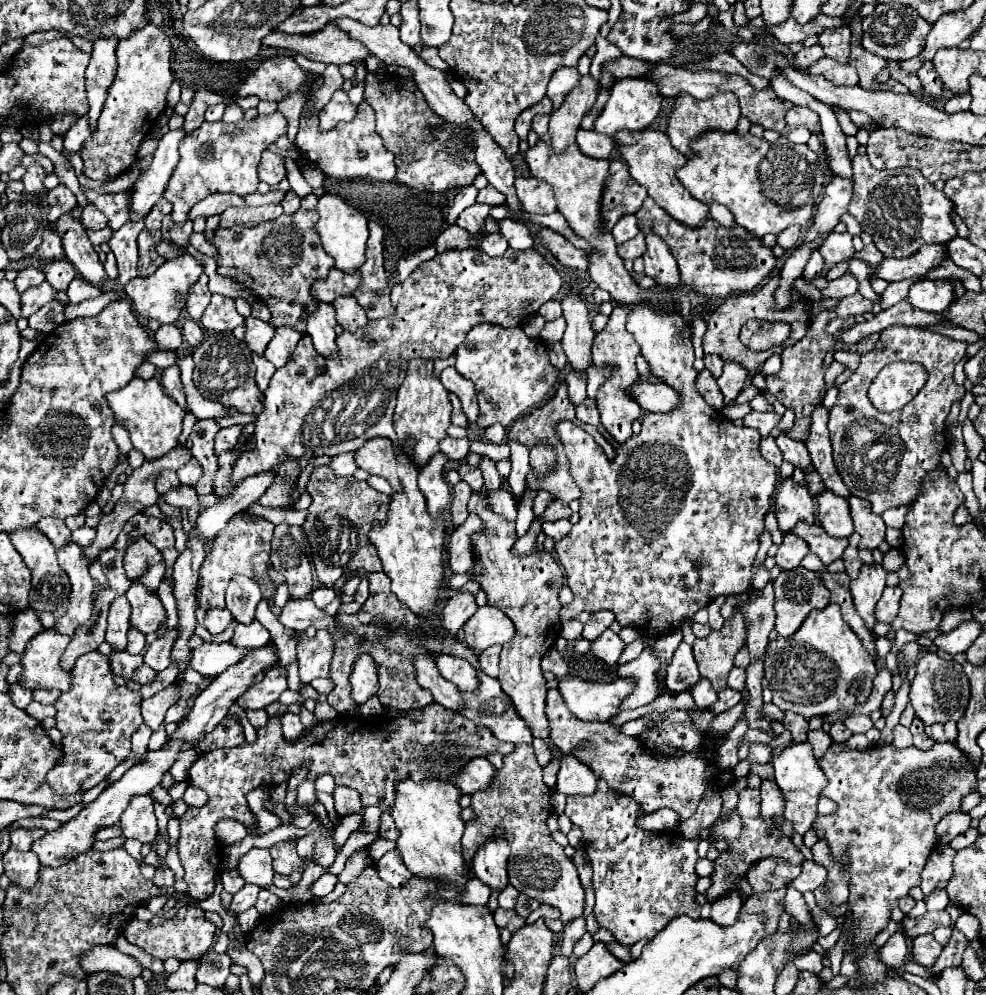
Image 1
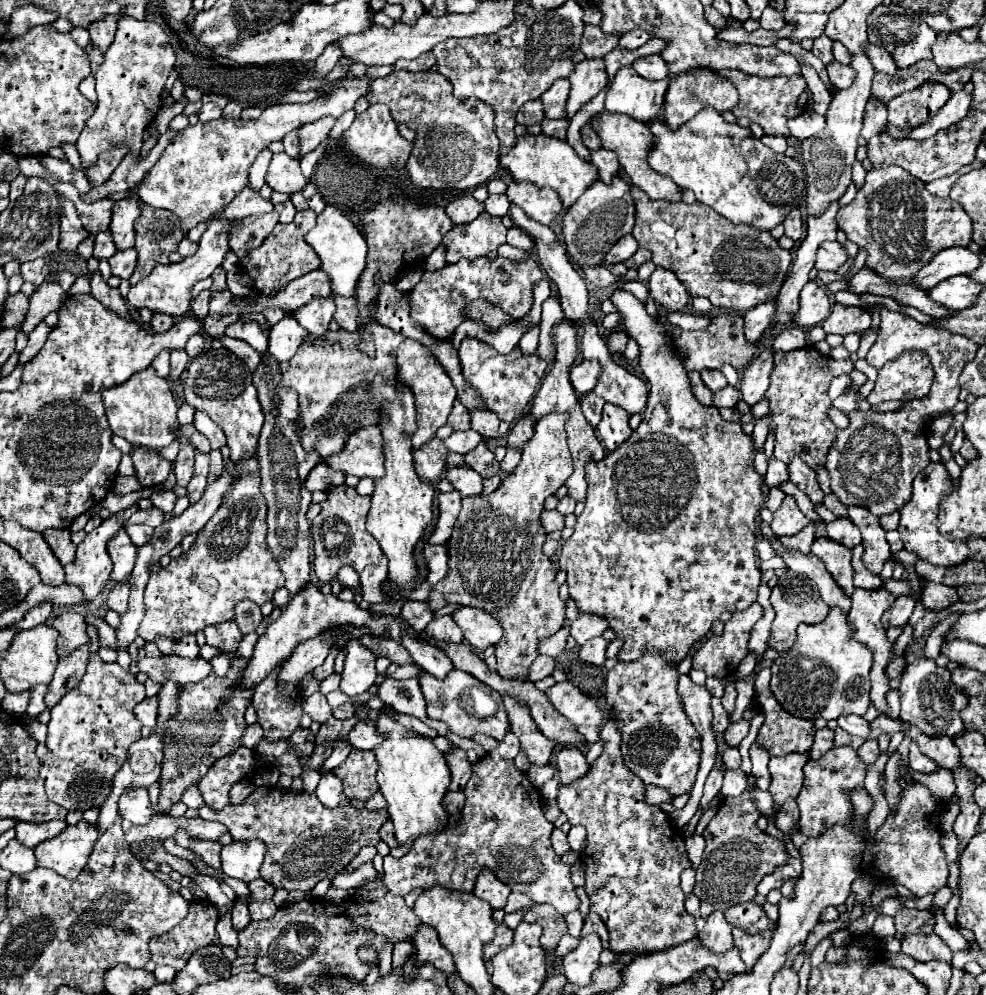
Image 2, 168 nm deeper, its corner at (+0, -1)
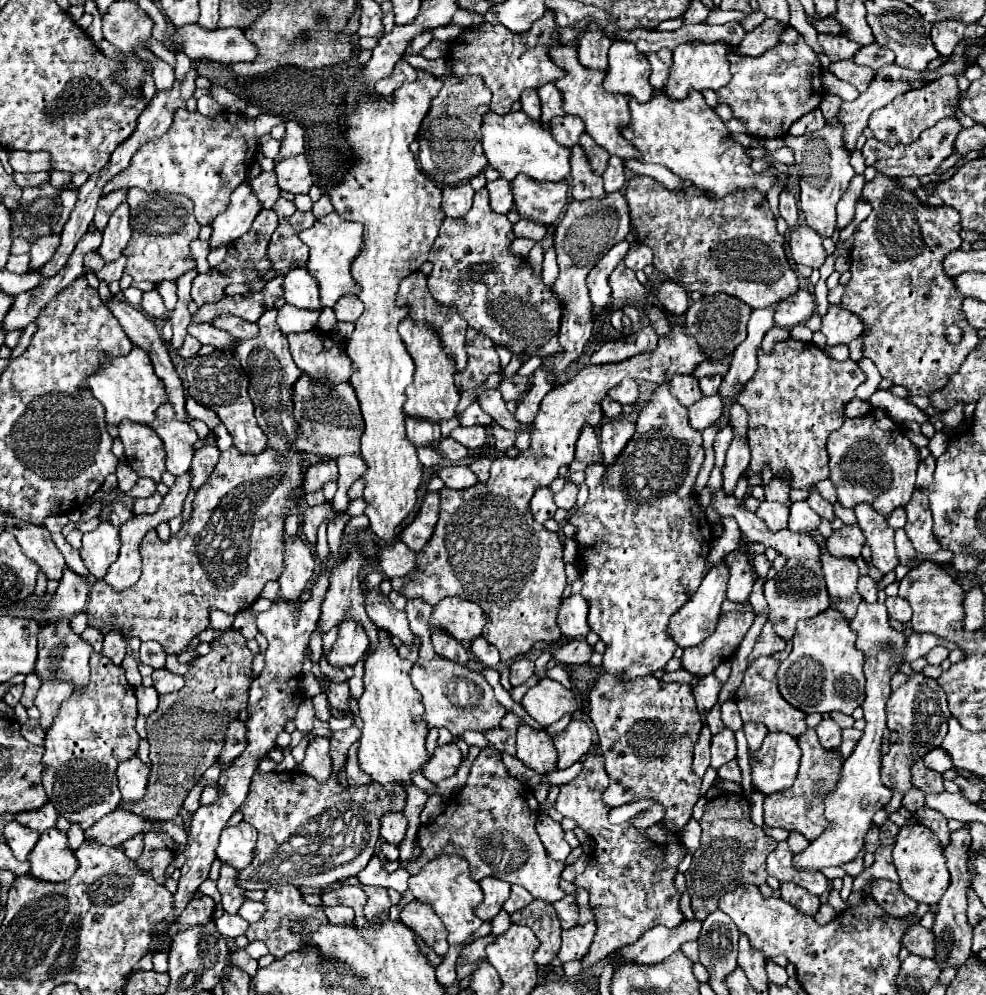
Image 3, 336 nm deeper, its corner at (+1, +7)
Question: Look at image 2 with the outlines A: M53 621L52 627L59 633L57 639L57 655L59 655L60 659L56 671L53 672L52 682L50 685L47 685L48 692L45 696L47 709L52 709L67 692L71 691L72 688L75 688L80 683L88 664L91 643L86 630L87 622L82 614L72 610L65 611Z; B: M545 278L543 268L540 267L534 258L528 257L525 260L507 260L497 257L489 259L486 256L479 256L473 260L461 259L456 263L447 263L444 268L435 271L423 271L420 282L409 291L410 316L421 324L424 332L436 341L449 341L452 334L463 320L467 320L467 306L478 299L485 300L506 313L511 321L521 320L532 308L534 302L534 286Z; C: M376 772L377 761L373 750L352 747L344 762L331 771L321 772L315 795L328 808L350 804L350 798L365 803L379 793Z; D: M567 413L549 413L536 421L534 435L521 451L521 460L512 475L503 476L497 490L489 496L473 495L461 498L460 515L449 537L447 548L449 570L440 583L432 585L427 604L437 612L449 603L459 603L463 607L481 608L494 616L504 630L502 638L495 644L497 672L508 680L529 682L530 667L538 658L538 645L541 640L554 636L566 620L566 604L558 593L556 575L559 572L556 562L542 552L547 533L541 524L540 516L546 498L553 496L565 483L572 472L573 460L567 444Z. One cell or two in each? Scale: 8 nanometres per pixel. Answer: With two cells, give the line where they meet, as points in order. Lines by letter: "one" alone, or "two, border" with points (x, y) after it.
A: two, border (88, 640), (69, 654), (63, 655), (60, 658)
B: one
C: two, border (331, 770), (340, 781), (344, 794), (349, 799)
D: one

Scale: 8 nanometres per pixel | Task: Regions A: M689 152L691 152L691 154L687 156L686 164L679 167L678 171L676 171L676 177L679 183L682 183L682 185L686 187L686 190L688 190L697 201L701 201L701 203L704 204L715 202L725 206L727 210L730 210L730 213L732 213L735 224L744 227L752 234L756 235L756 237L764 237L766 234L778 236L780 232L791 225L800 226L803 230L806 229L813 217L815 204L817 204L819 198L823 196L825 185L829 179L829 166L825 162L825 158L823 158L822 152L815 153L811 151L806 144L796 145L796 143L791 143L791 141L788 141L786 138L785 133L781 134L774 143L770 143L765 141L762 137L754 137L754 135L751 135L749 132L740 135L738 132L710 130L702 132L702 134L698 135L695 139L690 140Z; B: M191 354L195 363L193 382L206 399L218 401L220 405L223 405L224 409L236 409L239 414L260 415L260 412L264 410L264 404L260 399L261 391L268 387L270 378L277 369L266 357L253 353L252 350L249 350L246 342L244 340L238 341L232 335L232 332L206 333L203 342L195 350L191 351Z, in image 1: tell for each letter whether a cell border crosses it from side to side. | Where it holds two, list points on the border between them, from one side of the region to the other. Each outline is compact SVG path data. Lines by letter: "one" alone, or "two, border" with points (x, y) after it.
A: one
B: two, border (252, 352), (250, 355), (254, 380), (260, 392)

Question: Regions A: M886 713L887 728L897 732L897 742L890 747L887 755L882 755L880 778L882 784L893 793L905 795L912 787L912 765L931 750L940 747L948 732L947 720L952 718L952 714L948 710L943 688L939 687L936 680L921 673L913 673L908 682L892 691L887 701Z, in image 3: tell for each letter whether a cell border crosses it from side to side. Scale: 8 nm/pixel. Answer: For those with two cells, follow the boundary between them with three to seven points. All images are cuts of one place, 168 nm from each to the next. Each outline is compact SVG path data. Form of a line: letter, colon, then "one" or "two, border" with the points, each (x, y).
A: one

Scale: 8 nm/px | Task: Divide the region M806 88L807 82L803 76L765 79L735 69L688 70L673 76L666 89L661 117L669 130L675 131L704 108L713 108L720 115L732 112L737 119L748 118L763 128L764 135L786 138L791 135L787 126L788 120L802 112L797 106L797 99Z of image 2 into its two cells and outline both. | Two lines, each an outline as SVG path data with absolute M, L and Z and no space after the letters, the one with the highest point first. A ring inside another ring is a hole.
M709 69L688 70L673 76L668 89L666 89L661 117L669 130L675 131L675 129L682 127L682 124L686 124L688 120L694 118L704 108L713 108L718 114L723 115L725 112L734 110L738 103L737 88L730 80L719 78L714 74L714 71Z
M735 69L714 71L714 74L719 78L730 80L737 88L739 103L731 111L737 119L748 118L752 123L760 125L764 130L764 135L784 138L791 135L787 123L789 119L795 118L802 112L797 106L797 99L807 88L807 82L804 81L803 76L796 76L792 79L784 76L765 79Z

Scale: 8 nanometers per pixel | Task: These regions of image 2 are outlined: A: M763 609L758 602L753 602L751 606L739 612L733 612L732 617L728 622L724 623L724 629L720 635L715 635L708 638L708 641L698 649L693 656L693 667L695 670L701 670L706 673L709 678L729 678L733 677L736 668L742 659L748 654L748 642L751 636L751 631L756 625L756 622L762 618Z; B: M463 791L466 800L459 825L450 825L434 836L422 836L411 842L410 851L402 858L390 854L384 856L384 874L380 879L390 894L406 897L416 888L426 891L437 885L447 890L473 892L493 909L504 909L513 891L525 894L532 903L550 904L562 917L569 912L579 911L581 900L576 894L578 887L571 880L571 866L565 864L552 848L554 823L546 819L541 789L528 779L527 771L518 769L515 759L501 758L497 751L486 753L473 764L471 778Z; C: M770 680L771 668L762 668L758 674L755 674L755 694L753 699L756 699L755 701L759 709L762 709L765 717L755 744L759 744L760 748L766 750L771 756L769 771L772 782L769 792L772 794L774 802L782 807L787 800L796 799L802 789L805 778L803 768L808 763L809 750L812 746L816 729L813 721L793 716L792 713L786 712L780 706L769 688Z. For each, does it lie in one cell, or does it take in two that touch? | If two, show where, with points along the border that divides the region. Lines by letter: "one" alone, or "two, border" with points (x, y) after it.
A: one
B: two, border (512, 890), (489, 867), (484, 866), (475, 878), (473, 891)
C: two, border (808, 753), (793, 751), (786, 755), (771, 757)

